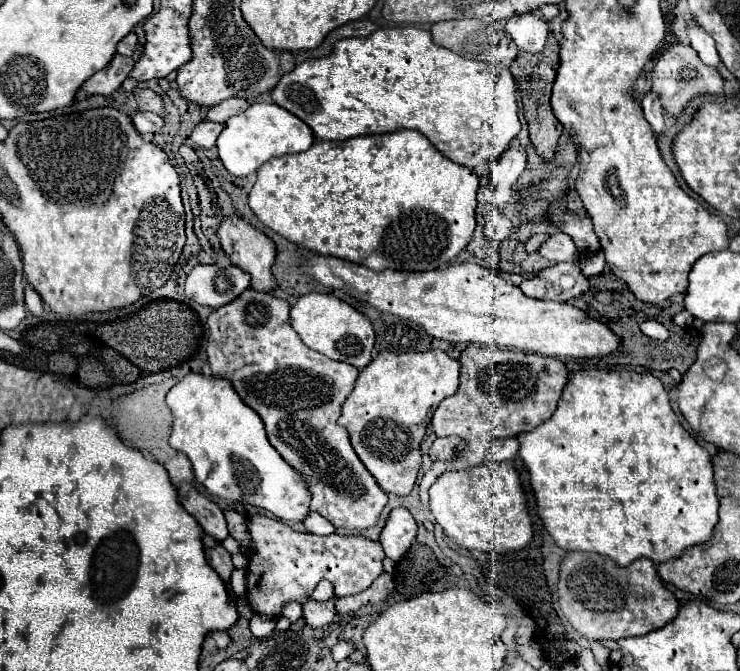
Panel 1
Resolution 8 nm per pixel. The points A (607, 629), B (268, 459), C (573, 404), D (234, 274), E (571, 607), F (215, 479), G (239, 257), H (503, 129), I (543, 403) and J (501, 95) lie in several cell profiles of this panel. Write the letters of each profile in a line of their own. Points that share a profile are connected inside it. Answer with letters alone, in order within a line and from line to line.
A E
B F
C
D
G
H J
I

